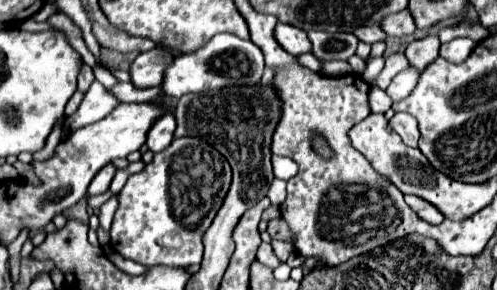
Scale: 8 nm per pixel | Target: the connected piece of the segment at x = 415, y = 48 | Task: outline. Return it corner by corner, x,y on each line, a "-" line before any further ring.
427,36
421,40
413,40
405,48
405,56
413,66
417,66
420,72
423,72
435,58
439,56
439,38
437,36

